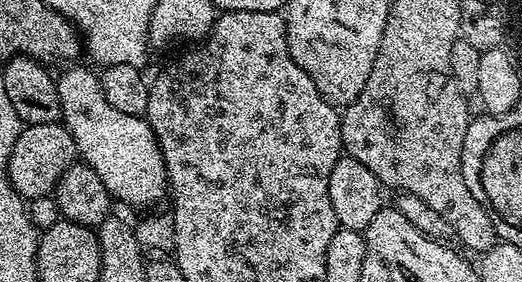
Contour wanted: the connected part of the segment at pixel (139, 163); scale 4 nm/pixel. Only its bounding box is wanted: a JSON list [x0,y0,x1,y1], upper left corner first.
[55,66,169,210]

